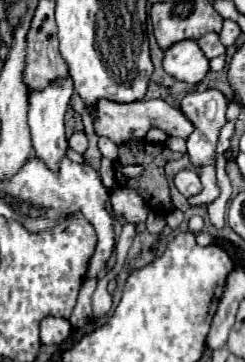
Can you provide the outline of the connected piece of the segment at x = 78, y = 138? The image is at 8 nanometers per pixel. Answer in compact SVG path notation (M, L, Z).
M74 131L74 133L72 133L72 137L70 137L68 141L70 141L70 145L72 145L72 149L74 149L74 151L78 151L78 153L84 153L84 151L86 151L88 141L86 141L84 131Z

